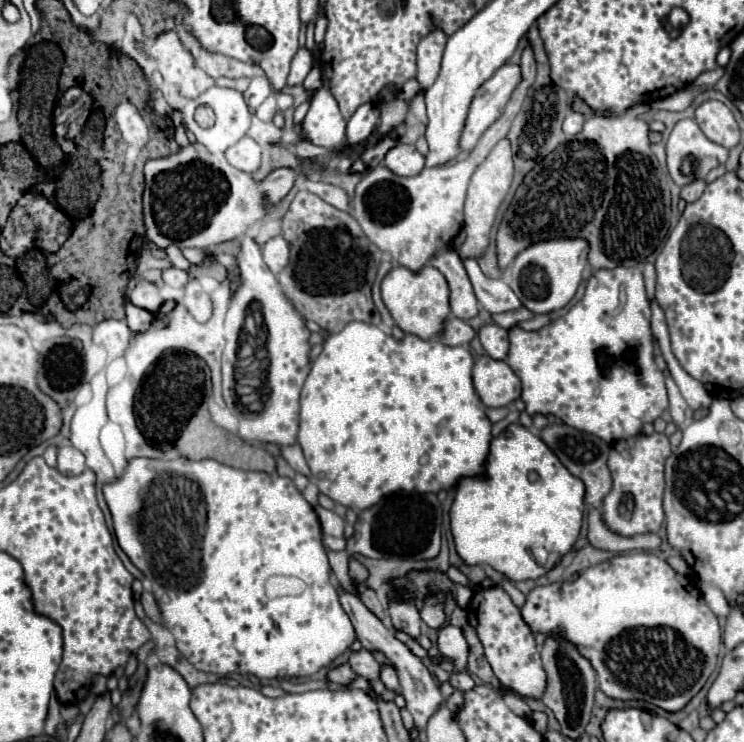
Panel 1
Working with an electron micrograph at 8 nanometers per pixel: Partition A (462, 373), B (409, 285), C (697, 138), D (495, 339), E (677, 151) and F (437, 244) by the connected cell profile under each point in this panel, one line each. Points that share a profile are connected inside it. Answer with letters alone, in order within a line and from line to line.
A
B
C E
D
F

